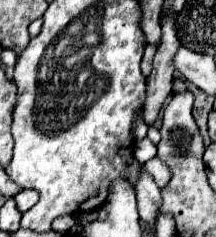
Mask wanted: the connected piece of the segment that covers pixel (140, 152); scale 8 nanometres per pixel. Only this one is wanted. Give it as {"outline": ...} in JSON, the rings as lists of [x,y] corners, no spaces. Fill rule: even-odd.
{"outline":[[[145,137],[141,141],[135,142],[133,154],[139,162],[146,162],[156,156],[157,147],[148,137]]]}

